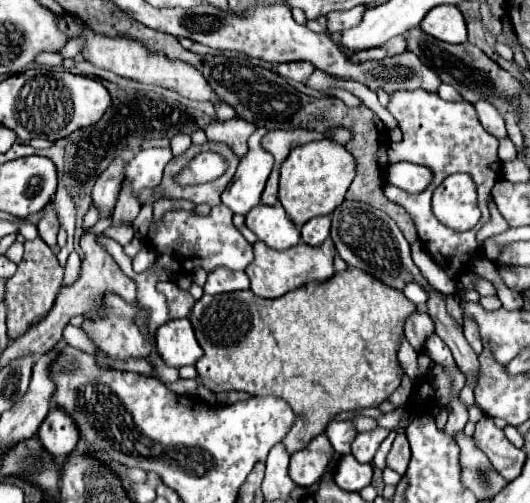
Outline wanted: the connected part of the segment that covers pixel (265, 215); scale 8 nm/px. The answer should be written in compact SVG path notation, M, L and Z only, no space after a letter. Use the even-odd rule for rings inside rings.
M281 204L253 206L245 216L245 226L269 248L287 250L299 244L299 228L289 220Z

